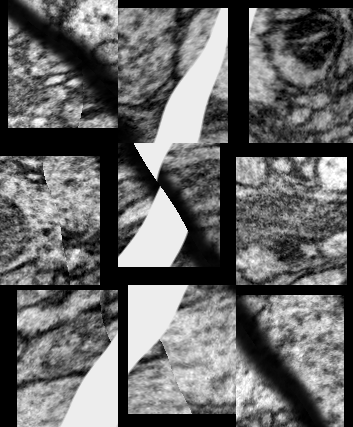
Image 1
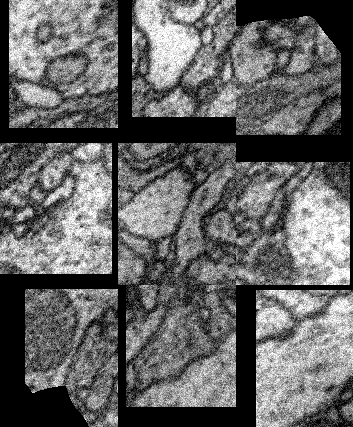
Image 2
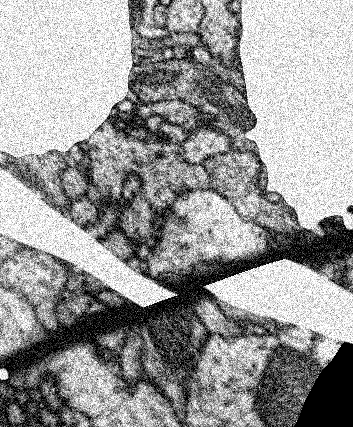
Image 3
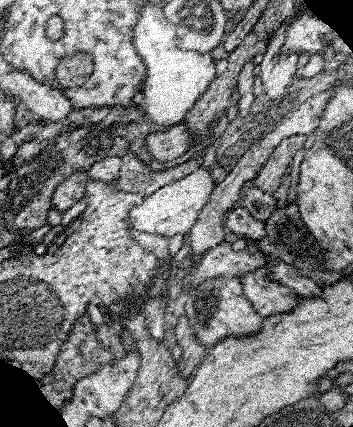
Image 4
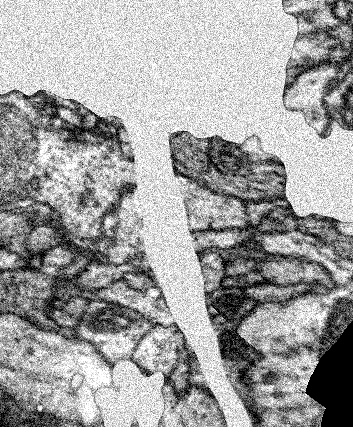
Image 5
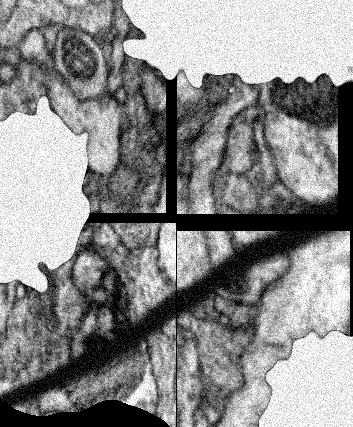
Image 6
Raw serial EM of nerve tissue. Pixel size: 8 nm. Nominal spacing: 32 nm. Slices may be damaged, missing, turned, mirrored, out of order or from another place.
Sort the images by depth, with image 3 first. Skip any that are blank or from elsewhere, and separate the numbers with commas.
3, 5, 6, 4, 2, 1

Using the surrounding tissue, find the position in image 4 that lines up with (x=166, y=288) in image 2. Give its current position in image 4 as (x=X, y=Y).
(x=172, y=306)

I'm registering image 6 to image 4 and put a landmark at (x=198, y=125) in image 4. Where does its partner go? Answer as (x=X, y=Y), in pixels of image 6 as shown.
(x=133, y=154)

